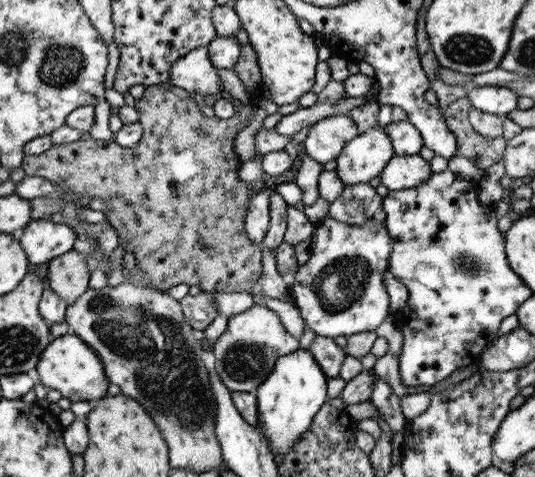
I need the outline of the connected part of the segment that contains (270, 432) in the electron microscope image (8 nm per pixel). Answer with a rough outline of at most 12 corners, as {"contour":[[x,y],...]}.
{"contour":[[309,351],[278,358],[255,392],[273,455],[290,453],[328,398]]}

